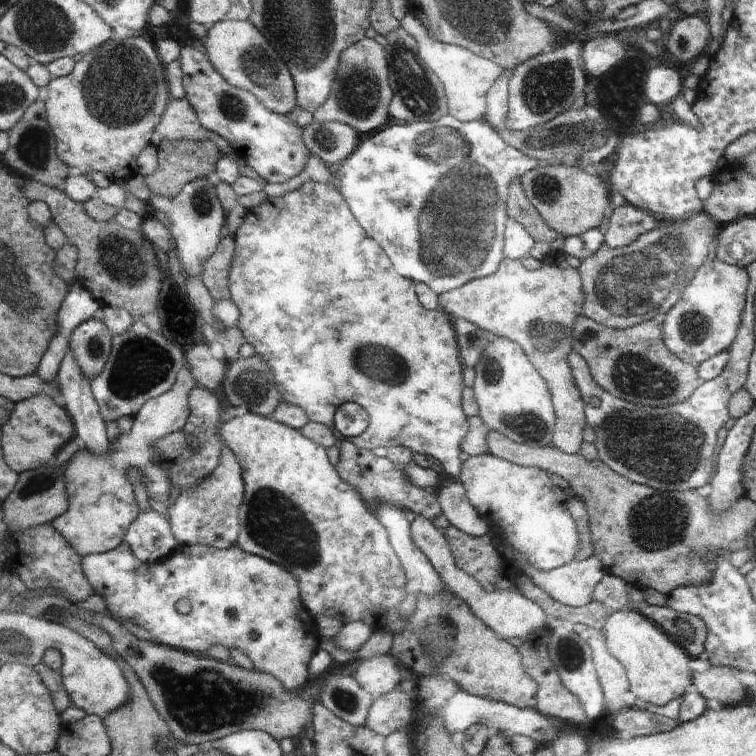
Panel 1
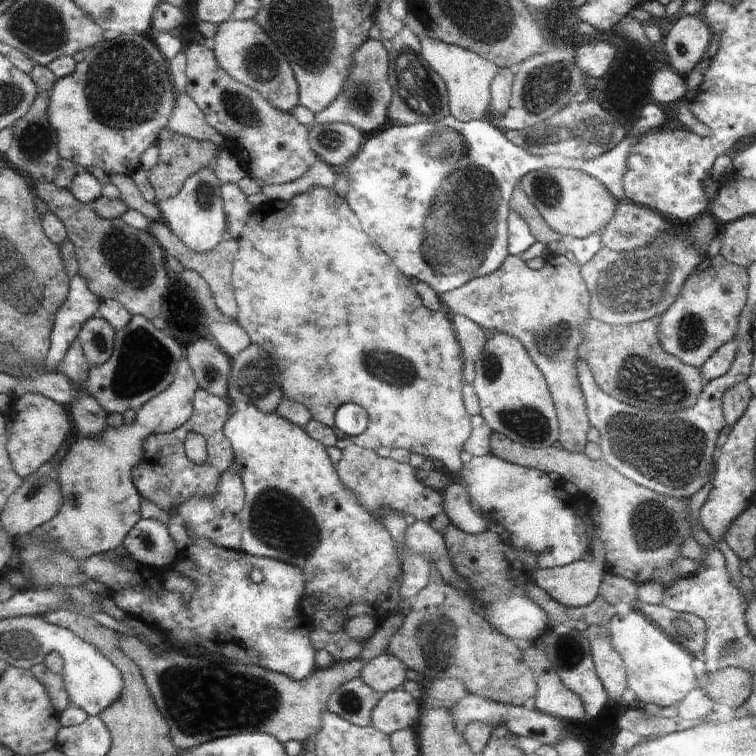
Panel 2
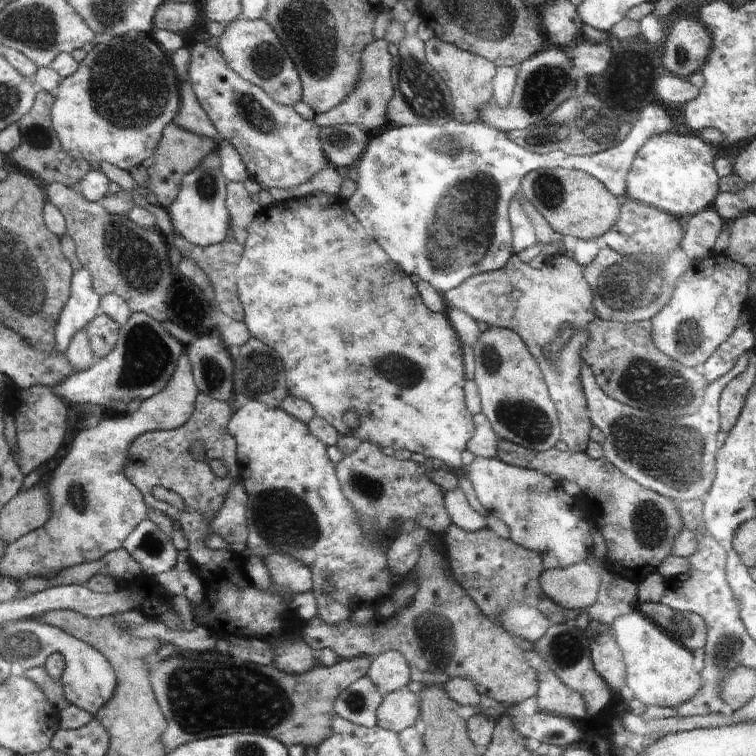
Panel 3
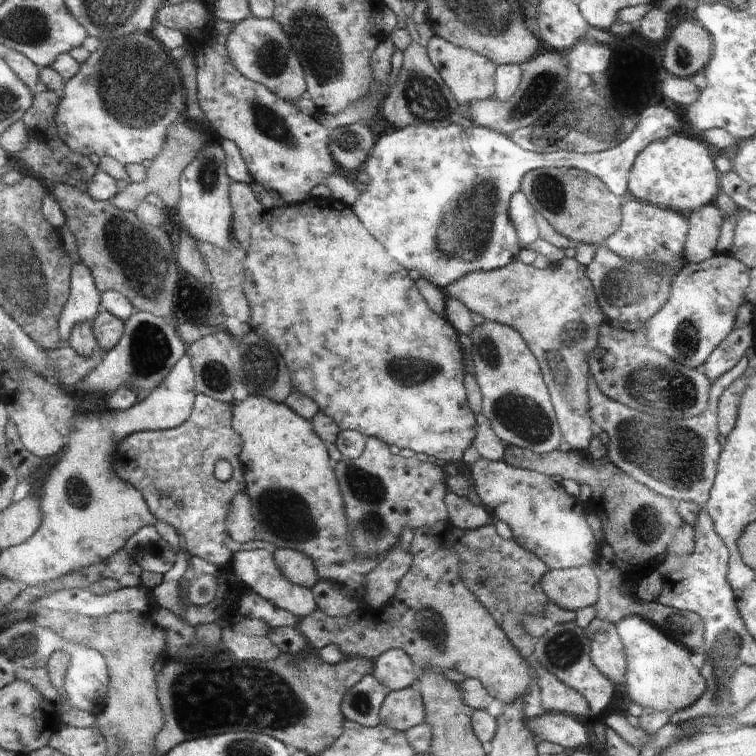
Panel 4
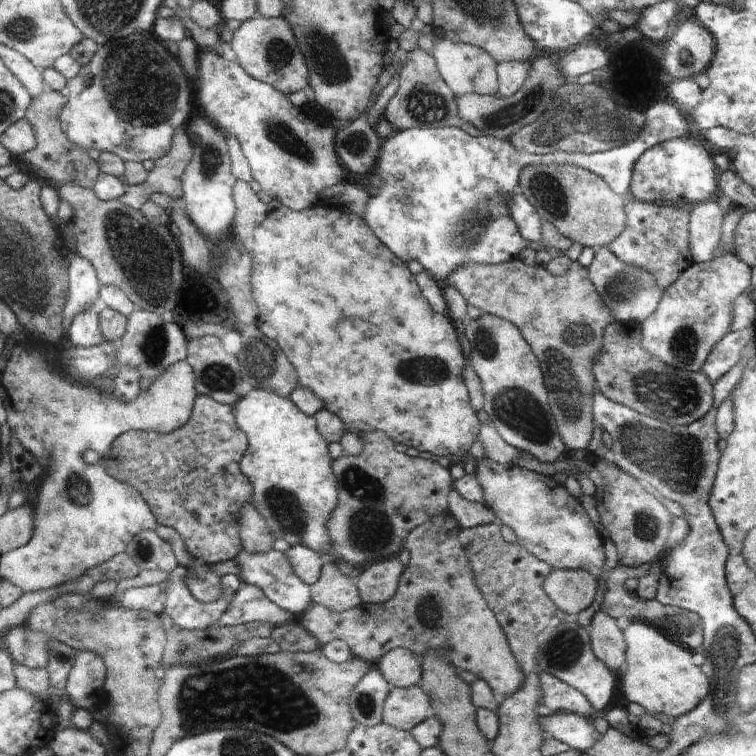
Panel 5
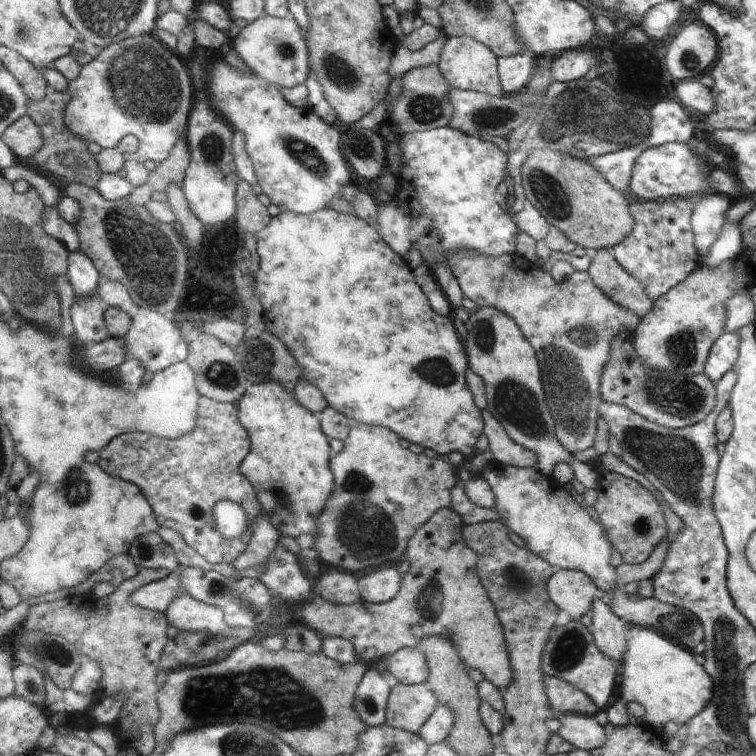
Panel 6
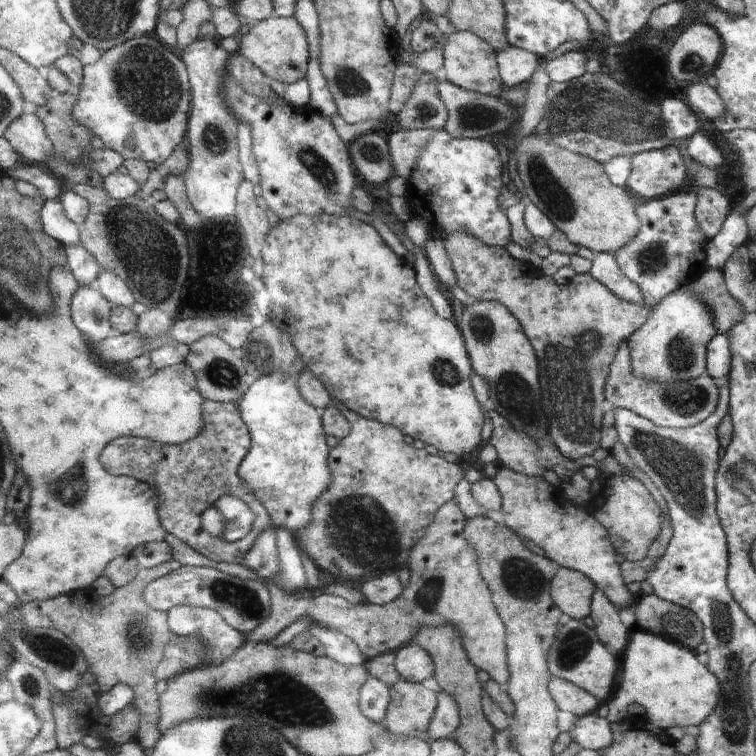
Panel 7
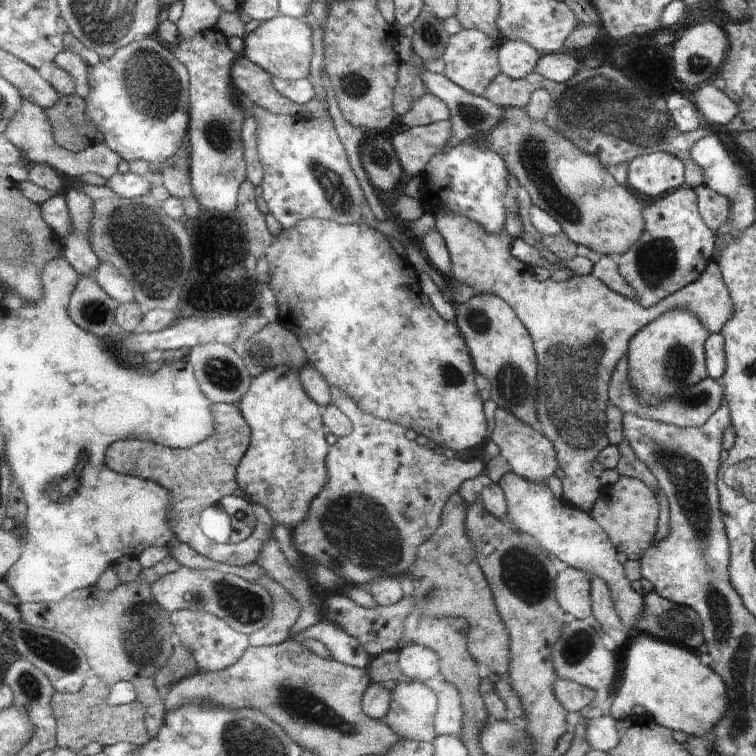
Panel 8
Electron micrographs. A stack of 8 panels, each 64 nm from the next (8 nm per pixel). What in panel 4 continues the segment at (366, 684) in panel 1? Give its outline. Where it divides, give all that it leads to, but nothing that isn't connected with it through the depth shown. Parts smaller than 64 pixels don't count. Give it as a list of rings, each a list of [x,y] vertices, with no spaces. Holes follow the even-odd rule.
[[[391,649],[373,661],[375,665],[371,674],[384,686],[384,694],[415,685],[413,664],[406,652]]]

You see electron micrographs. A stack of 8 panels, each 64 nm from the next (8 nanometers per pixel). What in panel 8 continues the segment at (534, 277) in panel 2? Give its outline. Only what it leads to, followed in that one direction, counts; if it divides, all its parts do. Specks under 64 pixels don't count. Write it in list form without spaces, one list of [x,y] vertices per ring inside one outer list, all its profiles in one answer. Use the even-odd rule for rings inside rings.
[[[440,207],[435,219],[435,229],[442,235],[449,252],[450,278],[465,282],[474,295],[488,293],[503,298],[516,314],[520,314],[520,318],[524,318],[523,325],[532,330],[532,338],[536,338],[536,354],[540,354],[540,378],[536,377],[540,394],[536,394],[535,405],[536,410],[540,410],[539,421],[543,435],[554,445],[557,463],[564,472],[561,481],[566,500],[579,511],[590,514],[602,486],[599,481],[599,470],[595,468],[596,458],[602,449],[611,444],[607,434],[606,410],[610,404],[609,386],[616,366],[627,356],[632,338],[639,330],[676,309],[695,315],[710,334],[719,333],[726,326],[728,319],[731,319],[734,310],[730,291],[723,281],[719,266],[714,260],[710,260],[696,282],[668,295],[656,306],[644,308],[634,298],[618,294],[592,274],[573,275],[561,282],[551,278],[538,282],[534,279],[534,267],[528,266],[528,263],[523,263],[510,253],[510,244],[514,238],[508,233],[504,231],[489,233],[471,218],[455,213],[448,207]]]

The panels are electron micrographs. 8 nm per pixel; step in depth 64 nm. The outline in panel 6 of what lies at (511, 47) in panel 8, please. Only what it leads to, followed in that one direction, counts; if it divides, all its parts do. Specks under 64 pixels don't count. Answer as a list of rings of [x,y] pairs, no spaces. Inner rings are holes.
[[[528,51],[498,58],[499,78],[505,94],[524,89],[533,77],[537,58]]]

